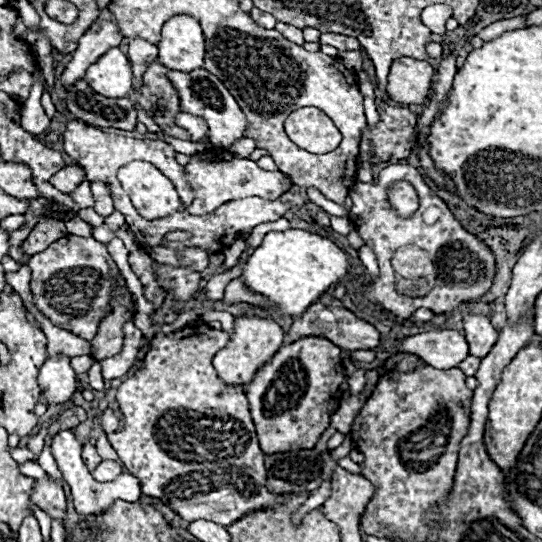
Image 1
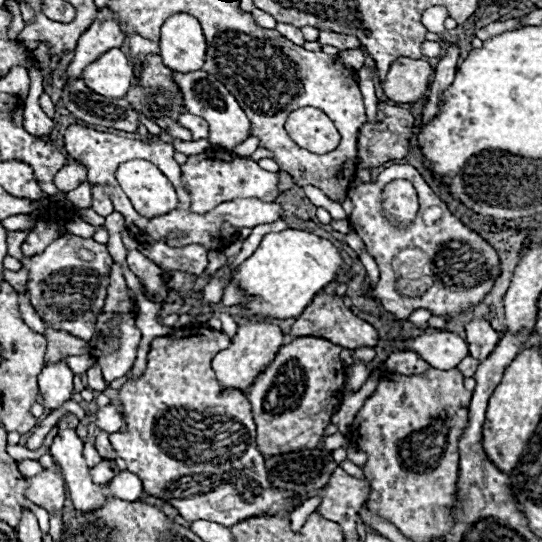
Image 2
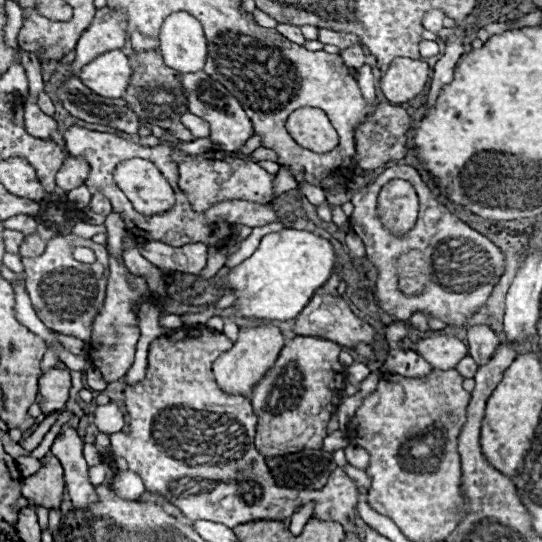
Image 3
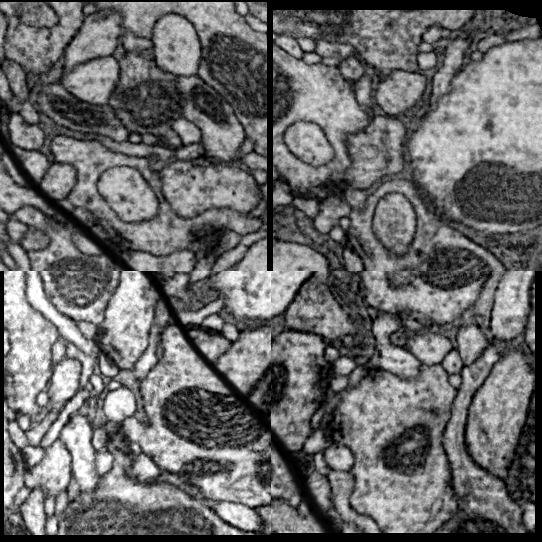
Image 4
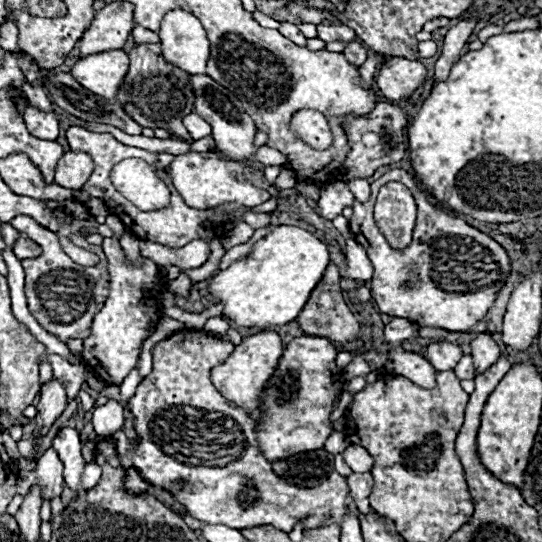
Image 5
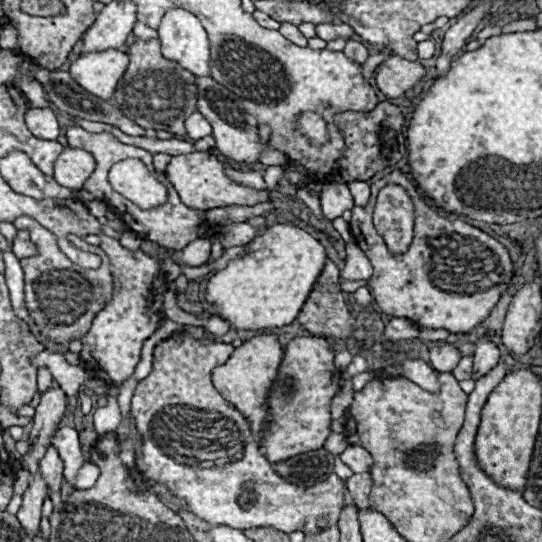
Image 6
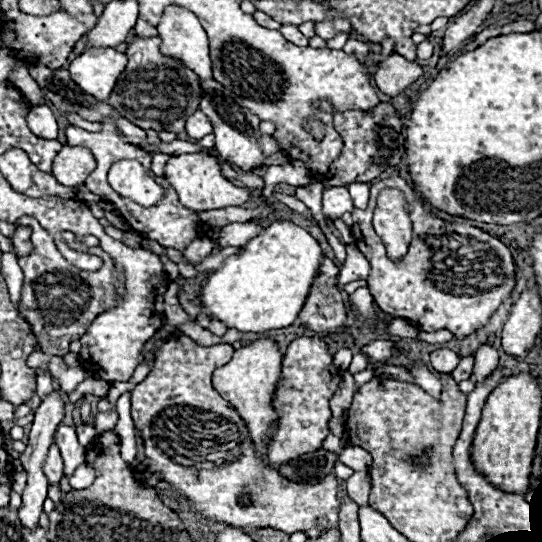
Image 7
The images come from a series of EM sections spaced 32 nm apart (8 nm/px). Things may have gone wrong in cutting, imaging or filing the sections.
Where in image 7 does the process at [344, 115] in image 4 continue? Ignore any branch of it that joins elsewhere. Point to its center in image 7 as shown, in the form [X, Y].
[280, 83]

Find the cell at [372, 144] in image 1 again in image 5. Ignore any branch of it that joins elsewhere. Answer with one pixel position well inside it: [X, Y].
[377, 140]

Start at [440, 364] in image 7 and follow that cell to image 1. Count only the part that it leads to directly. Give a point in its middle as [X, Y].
[443, 349]

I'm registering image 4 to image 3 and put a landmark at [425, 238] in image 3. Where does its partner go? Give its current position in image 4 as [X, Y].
[423, 251]

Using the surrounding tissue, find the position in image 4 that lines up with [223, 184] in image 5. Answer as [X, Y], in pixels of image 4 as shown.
[211, 191]

